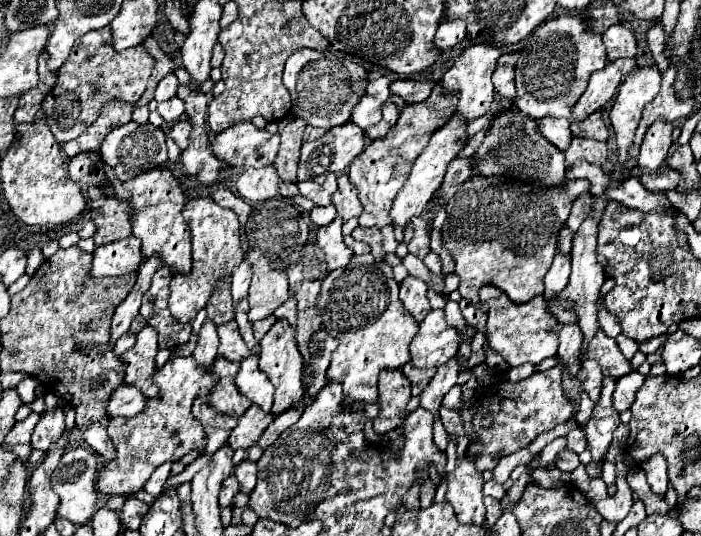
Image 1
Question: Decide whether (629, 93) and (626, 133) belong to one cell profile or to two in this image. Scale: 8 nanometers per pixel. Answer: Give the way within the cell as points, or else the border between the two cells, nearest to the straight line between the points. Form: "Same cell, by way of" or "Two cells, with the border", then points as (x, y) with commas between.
Same cell, by way of (627, 113)

